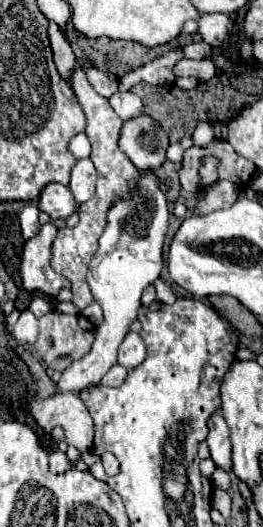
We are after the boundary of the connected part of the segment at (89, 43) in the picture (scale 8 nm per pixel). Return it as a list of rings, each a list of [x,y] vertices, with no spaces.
[[[68,24],[62,28],[68,42],[72,44],[72,50],[76,54],[78,64],[90,62],[94,68],[102,70],[104,74],[120,80],[126,72],[132,72],[136,68],[142,68],[144,64],[158,58],[164,50],[160,48],[144,48],[136,42],[122,42],[122,40],[88,40],[80,36],[76,30],[68,28]]]

